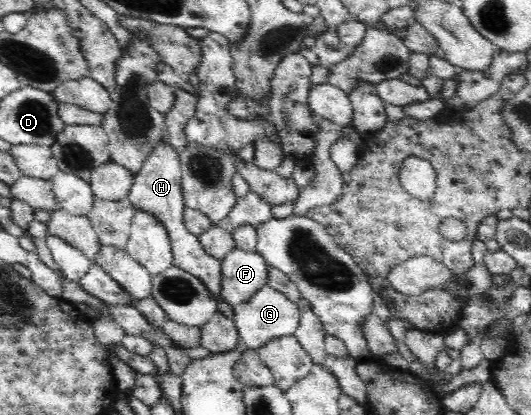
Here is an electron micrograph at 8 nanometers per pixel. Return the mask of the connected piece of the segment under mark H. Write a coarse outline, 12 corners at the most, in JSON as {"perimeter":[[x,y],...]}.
{"perimeter":[[165,141],[134,176],[127,198],[168,232],[173,265],[220,298],[222,261],[185,225],[179,153]]}

